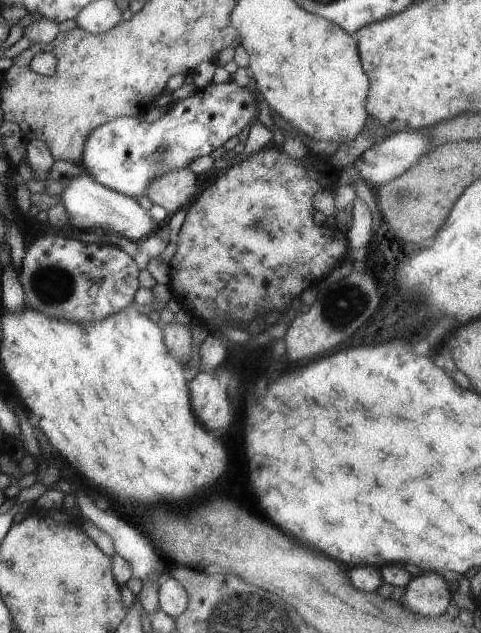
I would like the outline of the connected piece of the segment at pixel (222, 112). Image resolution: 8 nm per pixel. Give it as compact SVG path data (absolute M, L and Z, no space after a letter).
M234 80L221 84L212 82L205 88L197 89L192 97L174 101L161 120L149 122L144 117L122 116L97 127L86 140L80 165L100 185L135 199L145 195L152 178L171 169L186 168L192 160L212 153L230 137L242 133L256 119L258 106L255 95L247 86L241 87Z

